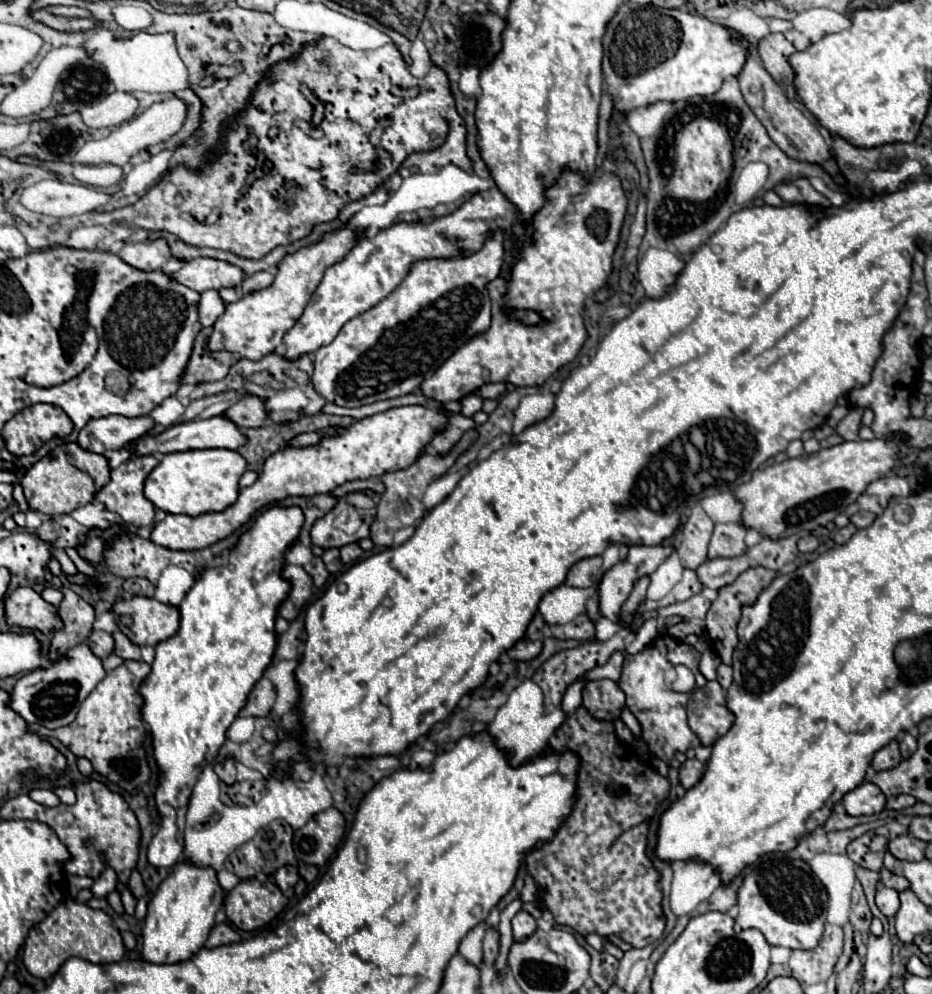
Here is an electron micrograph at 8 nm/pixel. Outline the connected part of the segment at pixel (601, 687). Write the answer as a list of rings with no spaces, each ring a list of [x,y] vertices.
[[[590,680],[584,684],[582,704],[598,720],[614,720],[624,708],[624,694],[612,680]]]

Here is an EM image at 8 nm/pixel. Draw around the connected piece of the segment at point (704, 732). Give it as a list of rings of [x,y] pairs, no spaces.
[[[708,682],[704,688],[696,688],[688,702],[688,724],[698,734],[704,746],[730,730],[734,714],[726,708],[726,694],[718,682]]]

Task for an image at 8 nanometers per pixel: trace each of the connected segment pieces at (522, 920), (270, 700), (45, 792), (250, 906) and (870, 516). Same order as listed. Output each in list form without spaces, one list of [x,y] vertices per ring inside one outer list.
[[[520,910],[520,912],[512,918],[514,940],[524,940],[524,938],[530,936],[534,930],[536,930],[536,920],[534,920],[534,916],[530,916],[526,910]]]
[[[262,676],[256,682],[256,686],[252,688],[252,692],[248,694],[248,700],[246,700],[244,708],[240,710],[240,716],[254,716],[254,718],[268,716],[270,708],[274,706],[274,700],[276,700],[274,684],[270,682],[270,678]]]
[[[32,788],[32,790],[28,792],[28,796],[30,796],[34,802],[44,804],[44,806],[56,806],[56,804],[58,804],[58,796],[56,796],[52,790],[48,790],[48,788]]]
[[[246,878],[240,880],[226,896],[224,908],[226,908],[226,916],[228,920],[238,926],[240,930],[256,930],[266,926],[268,922],[272,922],[288,904],[288,898],[278,890],[278,886],[274,882],[258,882],[256,878]]]
[[[858,512],[858,514],[854,514],[854,516],[850,518],[850,522],[852,522],[856,528],[866,528],[866,526],[870,526],[870,524],[874,522],[874,518],[876,518],[874,512]]]

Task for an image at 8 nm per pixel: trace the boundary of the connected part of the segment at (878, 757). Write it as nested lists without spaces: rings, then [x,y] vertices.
[[[892,740],[888,746],[884,746],[882,750],[878,750],[874,754],[874,760],[872,760],[872,766],[876,770],[890,770],[894,766],[900,764],[900,750],[898,750],[898,742]]]

